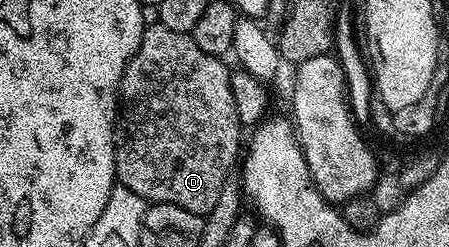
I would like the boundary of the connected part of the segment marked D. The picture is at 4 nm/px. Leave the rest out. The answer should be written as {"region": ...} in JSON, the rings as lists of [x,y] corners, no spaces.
{"region":[[[151,24],[143,31],[143,39],[133,52],[133,56],[127,62],[125,72],[119,81],[119,96],[117,99],[117,125],[115,127],[115,176],[118,185],[129,188],[141,196],[144,203],[154,204],[164,202],[165,204],[177,204],[177,208],[185,208],[185,212],[193,212],[200,216],[205,216],[217,204],[221,196],[221,188],[232,177],[231,169],[236,169],[241,158],[241,142],[239,146],[239,130],[241,123],[237,116],[237,104],[233,104],[233,88],[231,87],[231,70],[222,57],[209,55],[194,43],[190,34],[172,32],[170,28],[165,28],[158,24]]]}

